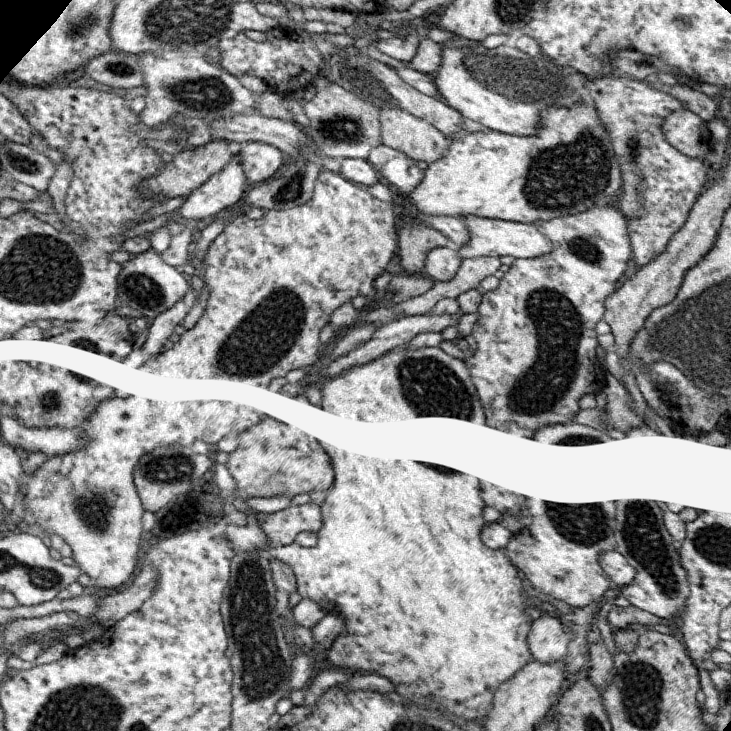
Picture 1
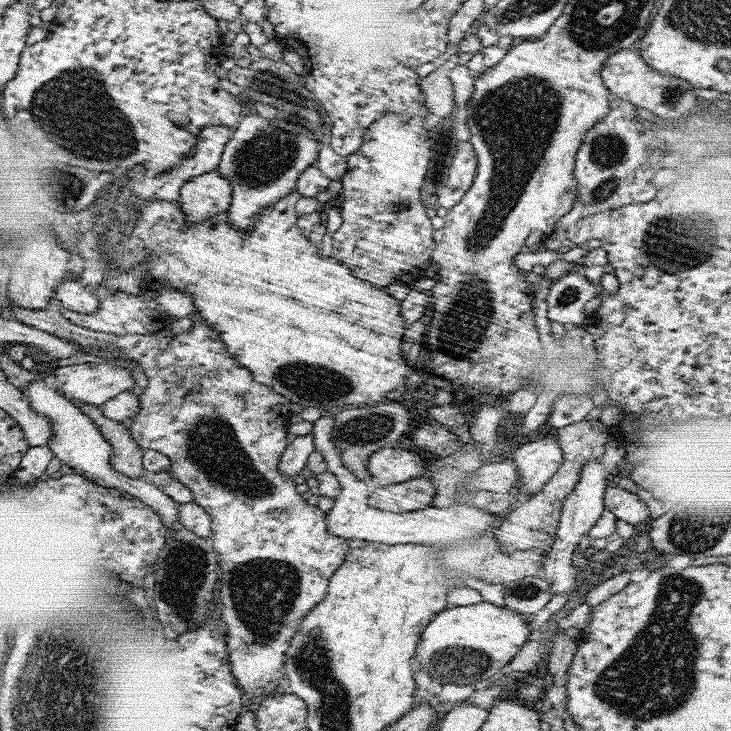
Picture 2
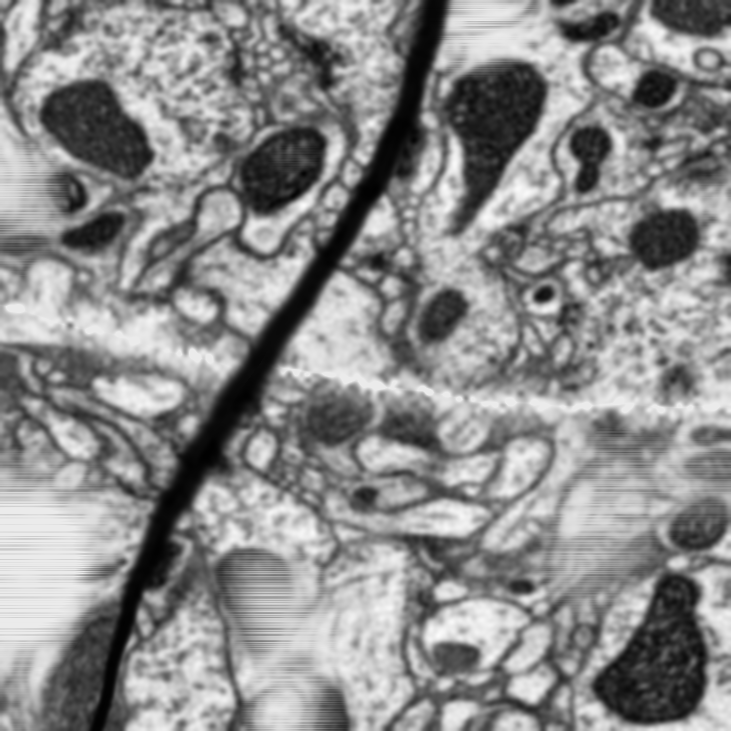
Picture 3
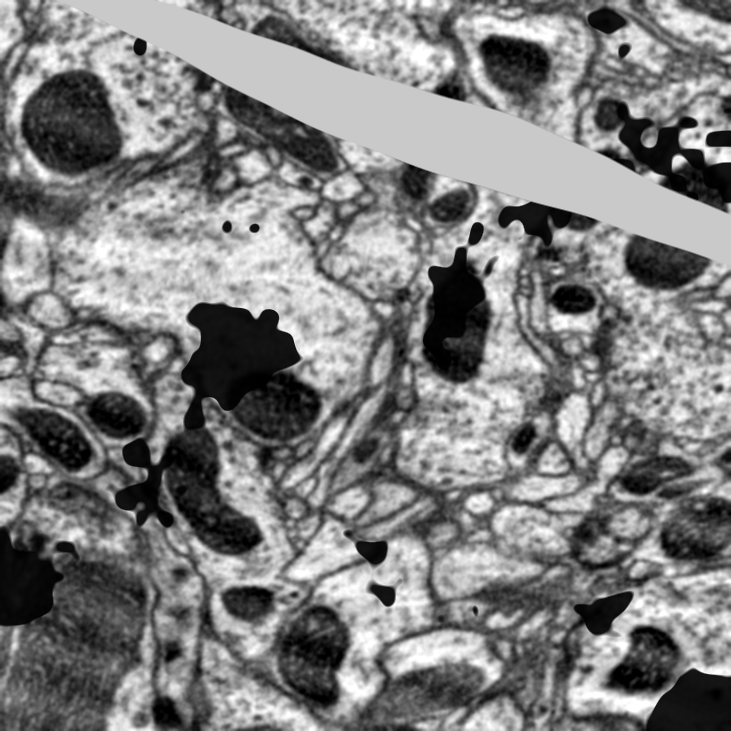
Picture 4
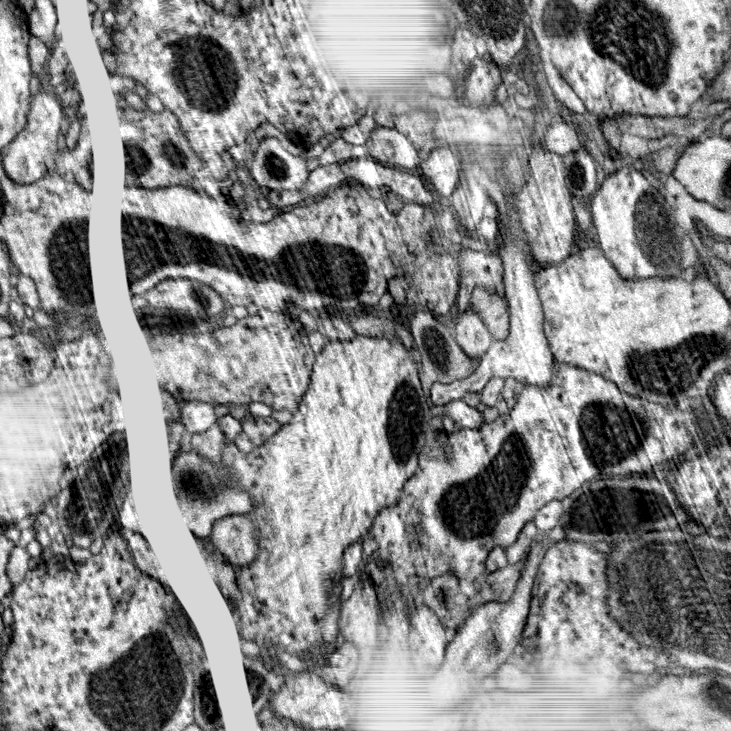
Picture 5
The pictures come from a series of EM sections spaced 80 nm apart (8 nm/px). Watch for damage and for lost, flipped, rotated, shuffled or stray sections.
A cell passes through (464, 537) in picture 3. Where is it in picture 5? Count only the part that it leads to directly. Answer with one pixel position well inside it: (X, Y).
(526, 356)

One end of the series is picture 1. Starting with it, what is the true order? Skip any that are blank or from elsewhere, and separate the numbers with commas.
1, 4, 5, 2, 3

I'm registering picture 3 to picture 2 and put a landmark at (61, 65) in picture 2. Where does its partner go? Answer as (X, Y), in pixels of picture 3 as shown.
(71, 72)

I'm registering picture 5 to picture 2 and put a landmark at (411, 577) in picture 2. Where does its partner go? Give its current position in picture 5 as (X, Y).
(575, 288)

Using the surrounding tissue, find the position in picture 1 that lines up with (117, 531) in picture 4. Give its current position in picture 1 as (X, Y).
(655, 373)

